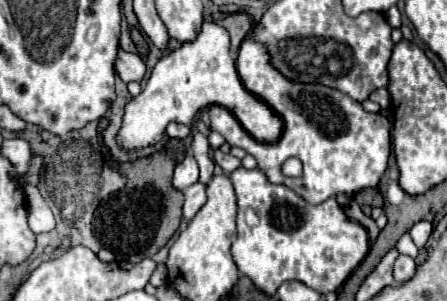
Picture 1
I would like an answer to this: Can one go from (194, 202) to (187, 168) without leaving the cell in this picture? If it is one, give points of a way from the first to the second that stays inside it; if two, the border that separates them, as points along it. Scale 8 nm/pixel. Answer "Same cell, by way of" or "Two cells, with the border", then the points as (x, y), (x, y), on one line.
Two cells, with the border (183, 192), (185, 189), (187, 189), (187, 187), (190, 187), (191, 185), (194, 185), (198, 182)

